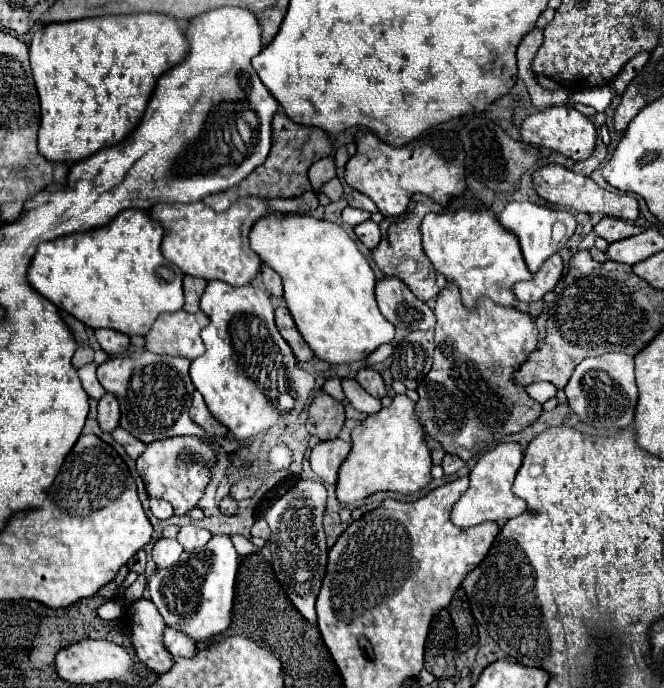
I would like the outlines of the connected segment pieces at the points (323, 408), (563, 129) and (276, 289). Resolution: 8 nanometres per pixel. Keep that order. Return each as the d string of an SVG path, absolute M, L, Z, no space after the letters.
M324 390L316 392L314 402L308 410L306 430L318 440L334 440L340 436L344 426L344 406L328 396Z
M552 106L552 108L546 108L542 112L528 116L520 126L520 134L522 134L520 136L522 142L534 144L534 146L546 146L576 162L592 156L594 146L596 146L596 136L598 136L594 124L584 114L574 110L572 106Z
M262 264L262 282L272 296L276 296L276 298L282 296L282 278L280 278L280 274L272 272L272 268L268 264Z

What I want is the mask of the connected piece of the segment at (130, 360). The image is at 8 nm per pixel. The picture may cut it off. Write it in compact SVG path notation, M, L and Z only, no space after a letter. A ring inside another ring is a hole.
M136 350L126 356L112 356L98 366L98 380L106 392L116 394L120 402L120 426L142 442L154 442L172 436L208 436L188 416L194 384L188 376L190 360L158 356Z

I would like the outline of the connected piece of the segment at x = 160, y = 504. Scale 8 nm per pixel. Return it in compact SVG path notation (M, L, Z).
M150 498L150 510L156 518L160 520L168 520L174 516L174 510L172 506L166 502L166 500L158 500L158 498Z

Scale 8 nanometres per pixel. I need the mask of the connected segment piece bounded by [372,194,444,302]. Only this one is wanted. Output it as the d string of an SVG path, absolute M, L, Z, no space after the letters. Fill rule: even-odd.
M416 194L406 212L396 216L396 218L384 218L380 222L380 230L382 230L382 242L374 248L372 256L374 262L378 264L378 268L388 274L388 276L396 276L400 278L418 300L428 302L430 298L436 298L438 294L438 286L436 286L436 270L430 264L430 260L426 258L424 250L422 250L422 240L420 240L420 222L428 212L442 212L444 208L434 202L430 196L426 194Z

